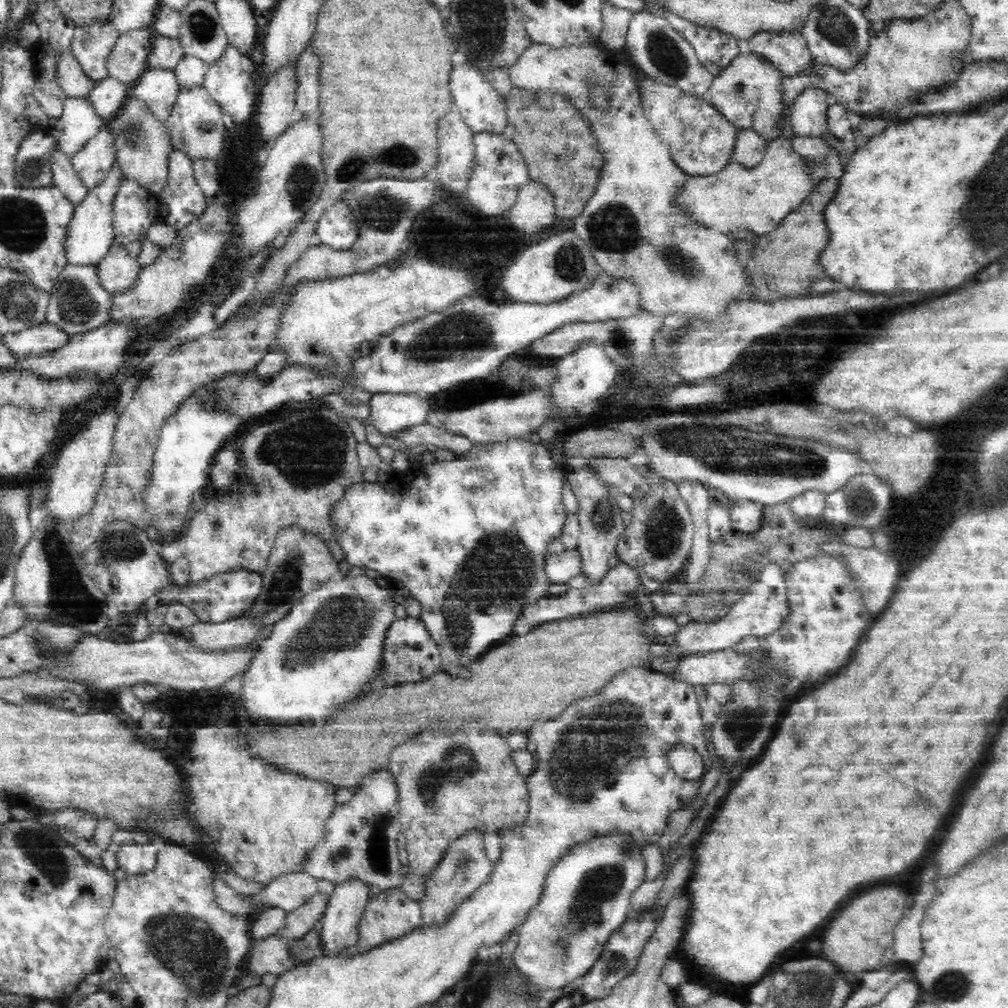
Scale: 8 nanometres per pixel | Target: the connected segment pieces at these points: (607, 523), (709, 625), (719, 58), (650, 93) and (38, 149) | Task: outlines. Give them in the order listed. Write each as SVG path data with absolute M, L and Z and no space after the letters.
M593 462L576 463L574 472L565 477L579 500L579 511L576 515L581 524L581 531L577 549L582 553L582 559L584 559L583 572L590 582L594 582L602 578L609 570L610 554L615 548L618 537L627 527L627 523L623 519L625 511L618 502L618 495L623 493L609 480L606 480L597 468L593 467Z
M780 559L768 561L761 570L758 578L749 586L747 593L725 614L714 620L692 621L685 624L682 630L677 634L678 649L670 650L670 656L678 657L682 649L687 649L691 654L697 654L706 650L718 650L734 646L743 637L747 635L755 635L758 638L772 632L774 628L778 628L778 624L782 622L782 618L786 616L786 589L785 589L785 568L784 563Z
M666 16L672 28L694 49L702 66L715 75L738 53L734 36L716 27L692 24L681 16Z
M648 78L638 87L647 119L664 141L678 172L687 177L716 175L730 162L737 128L703 97L696 97L674 85Z
M43 131L22 136L12 156L12 179L22 189L52 185L46 152L55 140Z

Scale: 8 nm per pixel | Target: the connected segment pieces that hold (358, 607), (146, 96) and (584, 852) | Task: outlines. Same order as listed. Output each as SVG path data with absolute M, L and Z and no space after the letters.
M359 575L357 577L336 577L328 582L325 582L320 588L314 589L312 592L305 594L300 602L297 602L287 613L278 619L274 625L273 638L262 647L262 650L257 654L252 664L242 674L242 686L240 686L240 706L244 710L246 716L258 720L260 726L260 720L306 720L306 718L322 718L326 716L326 712L338 704L338 702L344 702L348 698L352 698L358 690L358 686L362 685L362 682L370 676L374 664L378 662L378 644L382 640L382 632L388 628L390 622L396 617L393 614L394 603L392 598L388 594L388 589L385 590L378 586L373 579L366 575Z
M147 64L145 70L129 86L129 93L145 100L151 111L164 120L171 110L179 89L173 71Z
M610 828L606 832L595 833L584 840L574 842L570 848L558 856L542 881L540 896L536 904L526 913L518 926L519 941L513 960L531 980L544 988L562 987L593 967L593 964L608 950L610 939L621 932L628 923L630 898L646 881L646 862L642 856L644 843L633 832L623 828Z

